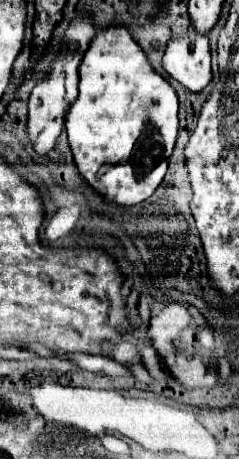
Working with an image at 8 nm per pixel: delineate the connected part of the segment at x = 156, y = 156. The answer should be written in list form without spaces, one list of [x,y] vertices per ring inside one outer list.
[[[124,22],[106,26],[94,34],[78,66],[78,74],[78,98],[70,104],[66,112],[66,130],[74,162],[82,178],[108,200],[114,200],[120,206],[134,206],[150,198],[166,174],[168,158],[178,138],[176,90],[168,84],[164,76],[160,76],[152,68],[134,32]]]

